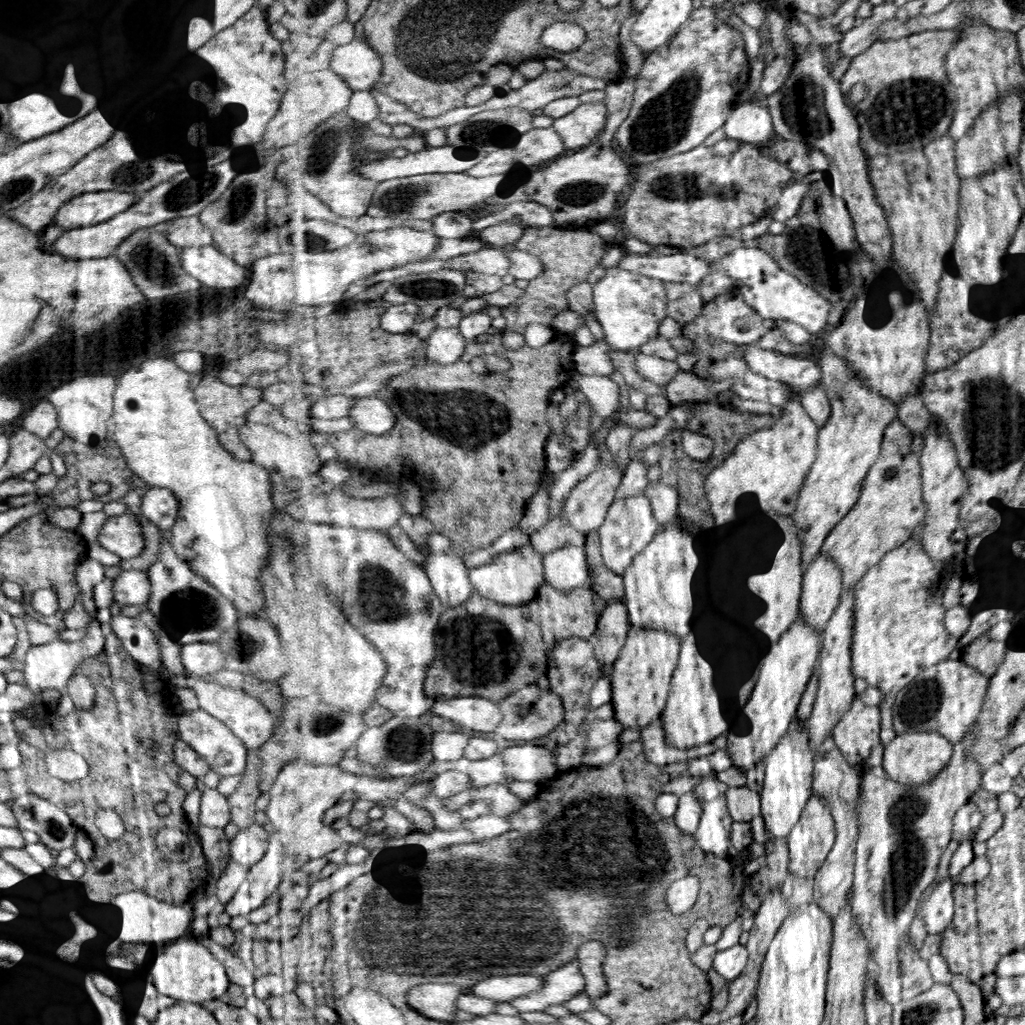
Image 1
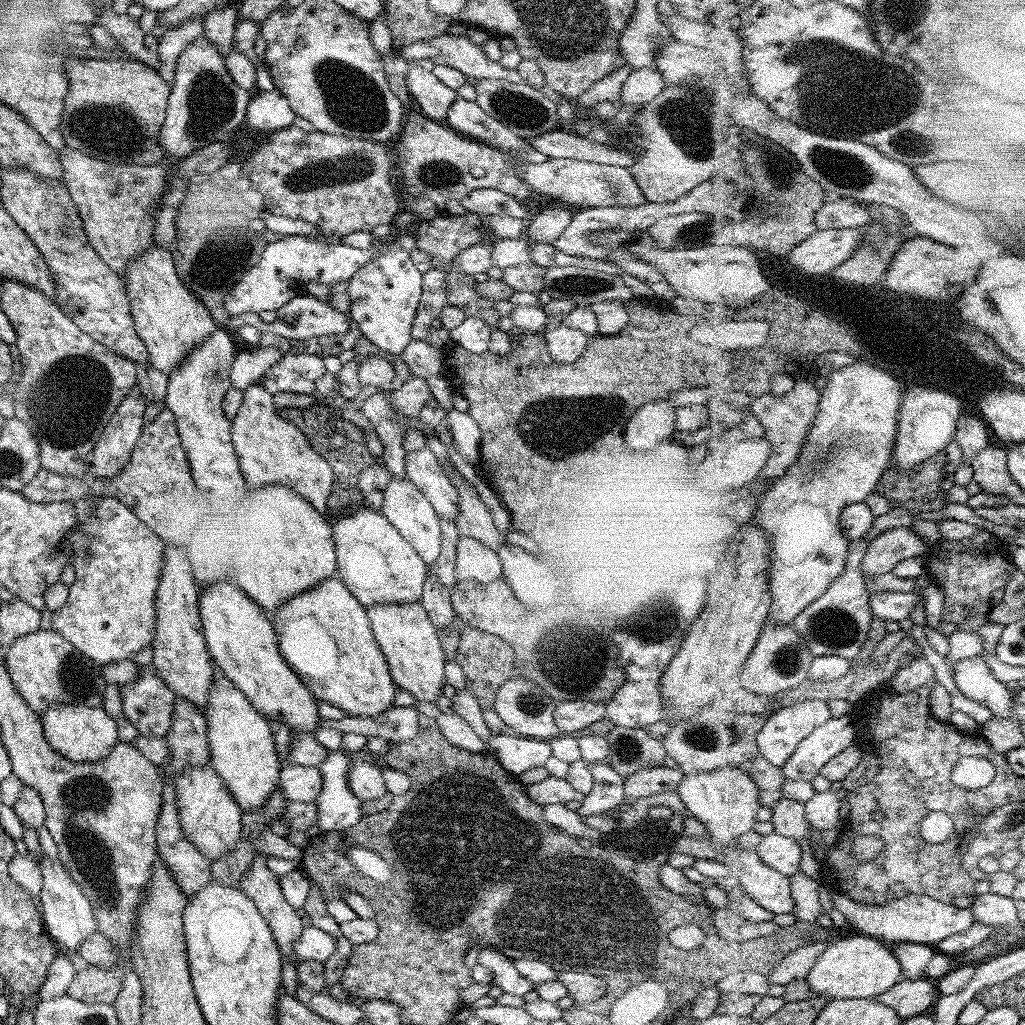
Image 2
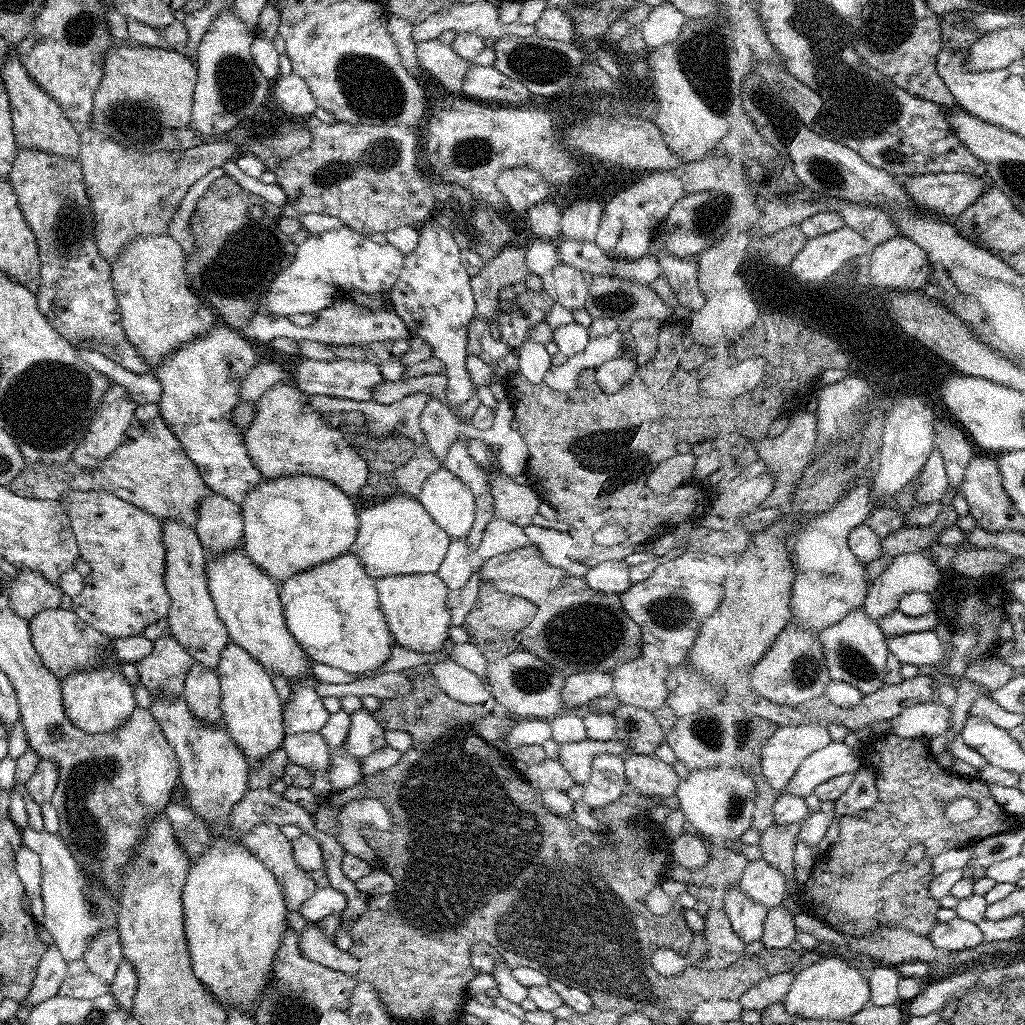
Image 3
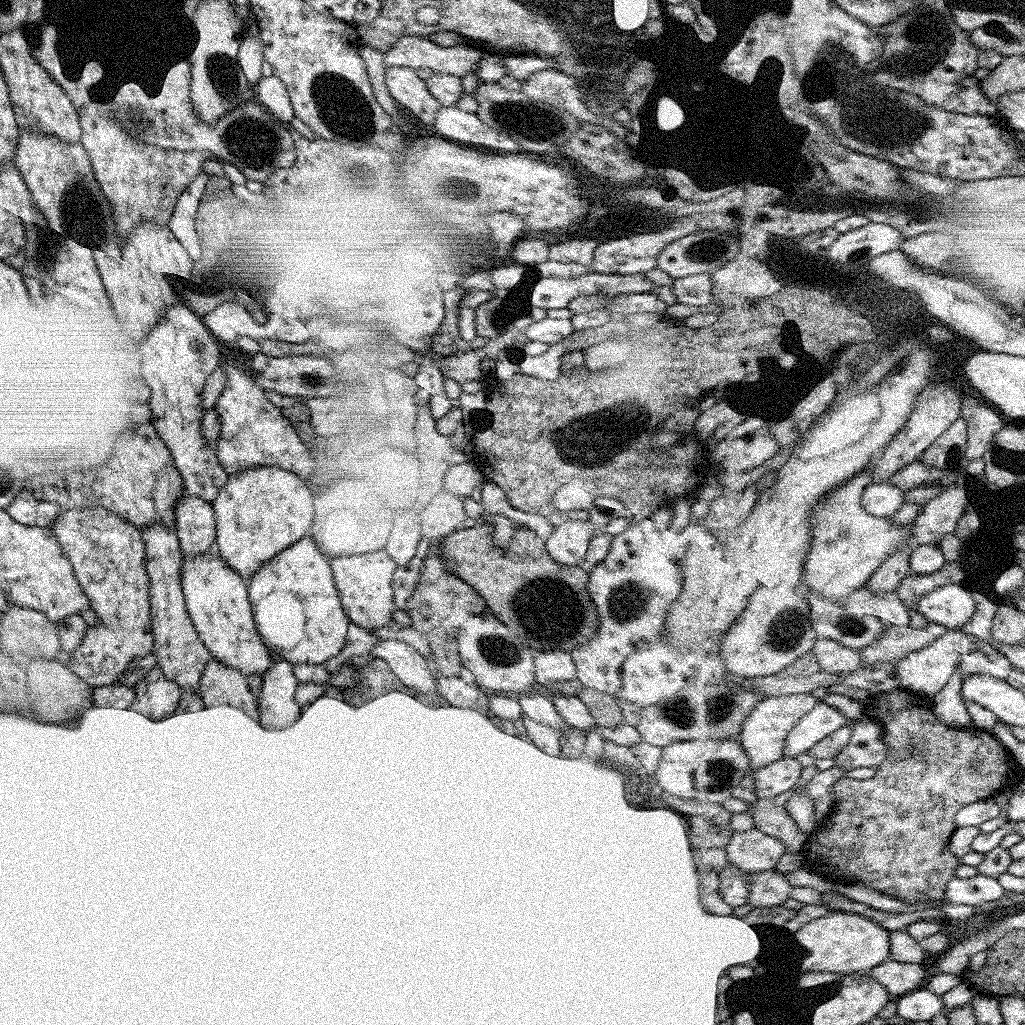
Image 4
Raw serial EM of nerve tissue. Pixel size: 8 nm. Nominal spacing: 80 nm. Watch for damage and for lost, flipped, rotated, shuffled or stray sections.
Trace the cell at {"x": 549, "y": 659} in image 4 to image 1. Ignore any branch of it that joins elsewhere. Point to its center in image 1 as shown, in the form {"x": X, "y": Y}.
{"x": 477, "y": 715}

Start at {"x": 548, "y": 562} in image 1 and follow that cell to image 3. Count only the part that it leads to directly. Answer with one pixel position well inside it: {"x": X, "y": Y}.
{"x": 499, "y": 537}

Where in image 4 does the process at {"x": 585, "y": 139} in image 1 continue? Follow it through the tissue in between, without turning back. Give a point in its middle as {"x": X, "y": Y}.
{"x": 403, "y": 87}

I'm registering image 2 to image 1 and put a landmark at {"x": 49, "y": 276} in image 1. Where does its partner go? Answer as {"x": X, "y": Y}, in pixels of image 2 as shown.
{"x": 981, "y": 262}

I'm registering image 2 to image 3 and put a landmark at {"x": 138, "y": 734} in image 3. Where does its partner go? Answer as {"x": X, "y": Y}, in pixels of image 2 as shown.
{"x": 120, "y": 758}

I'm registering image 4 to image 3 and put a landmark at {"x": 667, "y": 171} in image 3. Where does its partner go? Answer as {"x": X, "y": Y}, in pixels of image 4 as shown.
{"x": 676, "y": 218}

